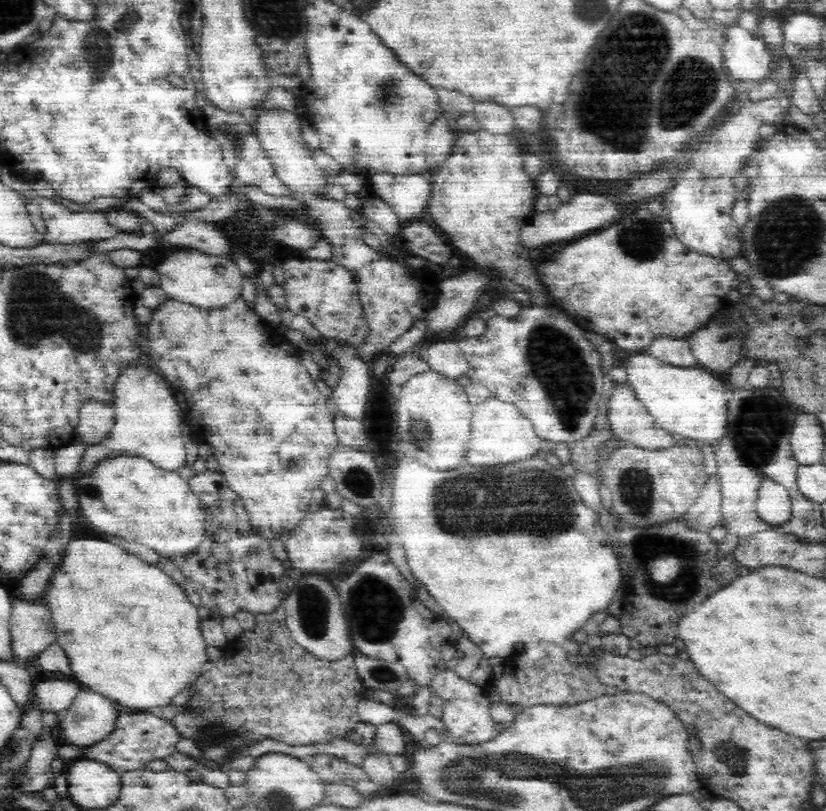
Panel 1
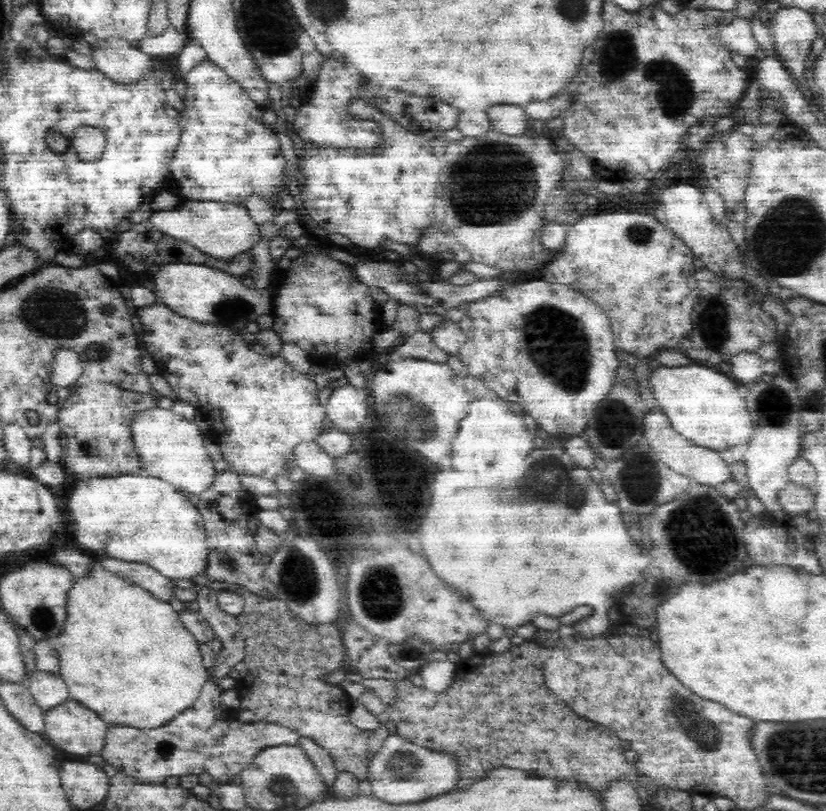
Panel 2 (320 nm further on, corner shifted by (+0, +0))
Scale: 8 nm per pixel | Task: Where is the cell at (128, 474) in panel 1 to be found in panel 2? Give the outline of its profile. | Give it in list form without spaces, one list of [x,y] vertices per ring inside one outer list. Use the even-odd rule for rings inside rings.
[[[120,473],[116,476],[89,476],[84,481],[79,481],[74,484],[72,492],[70,491],[68,496],[68,508],[69,513],[72,514],[71,519],[73,524],[76,525],[76,542],[82,544],[84,550],[90,551],[101,556],[108,556],[114,558],[124,558],[124,560],[140,560],[140,562],[148,563],[153,566],[156,570],[159,570],[162,574],[169,576],[172,580],[177,579],[191,579],[199,571],[202,571],[207,564],[207,528],[205,527],[205,520],[198,510],[198,507],[190,502],[186,494],[178,487],[158,478],[157,476],[143,475],[142,473]]]

